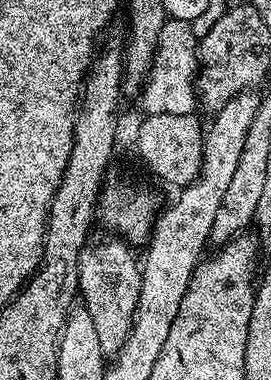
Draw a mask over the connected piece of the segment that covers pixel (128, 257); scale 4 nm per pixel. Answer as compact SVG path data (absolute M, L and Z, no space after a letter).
M109 237L106 243L94 242L81 253L79 265L79 295L95 321L101 352L116 357L123 349L133 328L133 318L139 305L142 264L133 256L134 248L120 237Z

